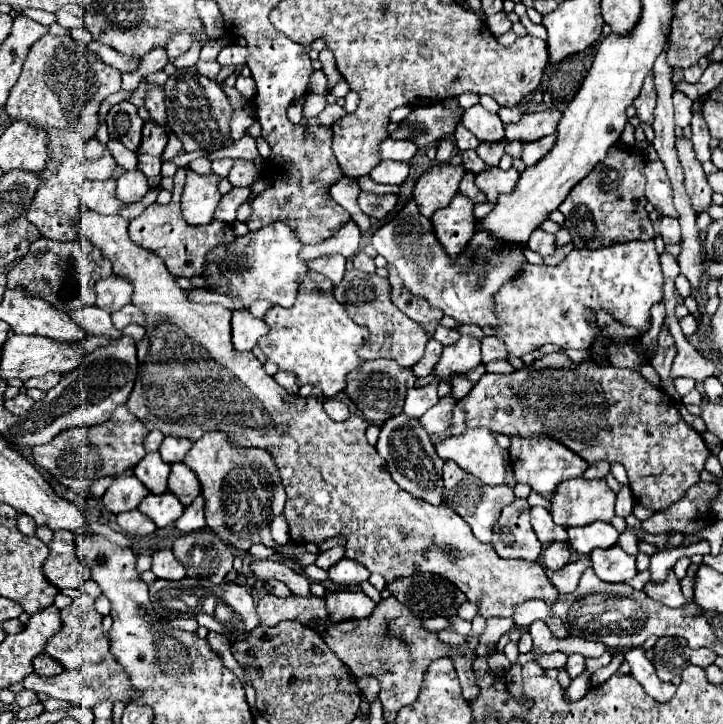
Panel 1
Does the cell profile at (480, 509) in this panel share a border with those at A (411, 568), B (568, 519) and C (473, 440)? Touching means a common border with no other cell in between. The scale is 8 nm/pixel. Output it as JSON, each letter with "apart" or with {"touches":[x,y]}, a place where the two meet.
{"A":{"touches":[467,523]},"B":"apart","C":{"touches":[472,475]}}

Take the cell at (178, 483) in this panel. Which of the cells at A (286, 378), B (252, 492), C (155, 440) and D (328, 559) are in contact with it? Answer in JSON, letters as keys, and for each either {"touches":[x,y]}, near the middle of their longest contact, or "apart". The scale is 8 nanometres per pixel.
{"A":"apart","B":{"touches":[195,475]},"C":"apart","D":"apart"}

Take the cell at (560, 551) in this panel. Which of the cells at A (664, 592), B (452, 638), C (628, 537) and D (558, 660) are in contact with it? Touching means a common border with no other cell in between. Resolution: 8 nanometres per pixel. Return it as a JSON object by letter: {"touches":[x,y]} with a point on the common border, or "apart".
{"A":"apart","B":"apart","C":"apart","D":"apart"}

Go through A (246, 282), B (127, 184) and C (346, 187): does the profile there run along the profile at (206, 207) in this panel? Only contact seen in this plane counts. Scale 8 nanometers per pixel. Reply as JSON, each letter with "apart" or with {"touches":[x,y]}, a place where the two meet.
{"A":"apart","B":"apart","C":"apart"}

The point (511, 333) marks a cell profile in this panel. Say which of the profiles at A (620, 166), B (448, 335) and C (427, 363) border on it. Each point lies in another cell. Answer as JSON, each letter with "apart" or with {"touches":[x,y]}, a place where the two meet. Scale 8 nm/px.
{"A":{"touches":[614,242]},"B":"apart","C":"apart"}

